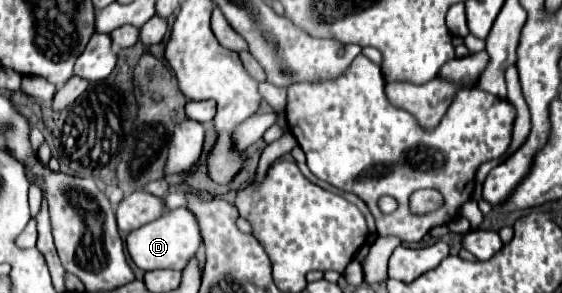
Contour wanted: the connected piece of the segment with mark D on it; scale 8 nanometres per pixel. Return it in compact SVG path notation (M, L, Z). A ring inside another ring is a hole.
M177 208L167 212L163 218L157 218L139 230L133 230L127 240L127 250L131 260L141 270L159 270L159 268L171 268L171 270L183 270L187 266L187 260L195 256L199 244L201 244L201 232L197 218L187 208Z

